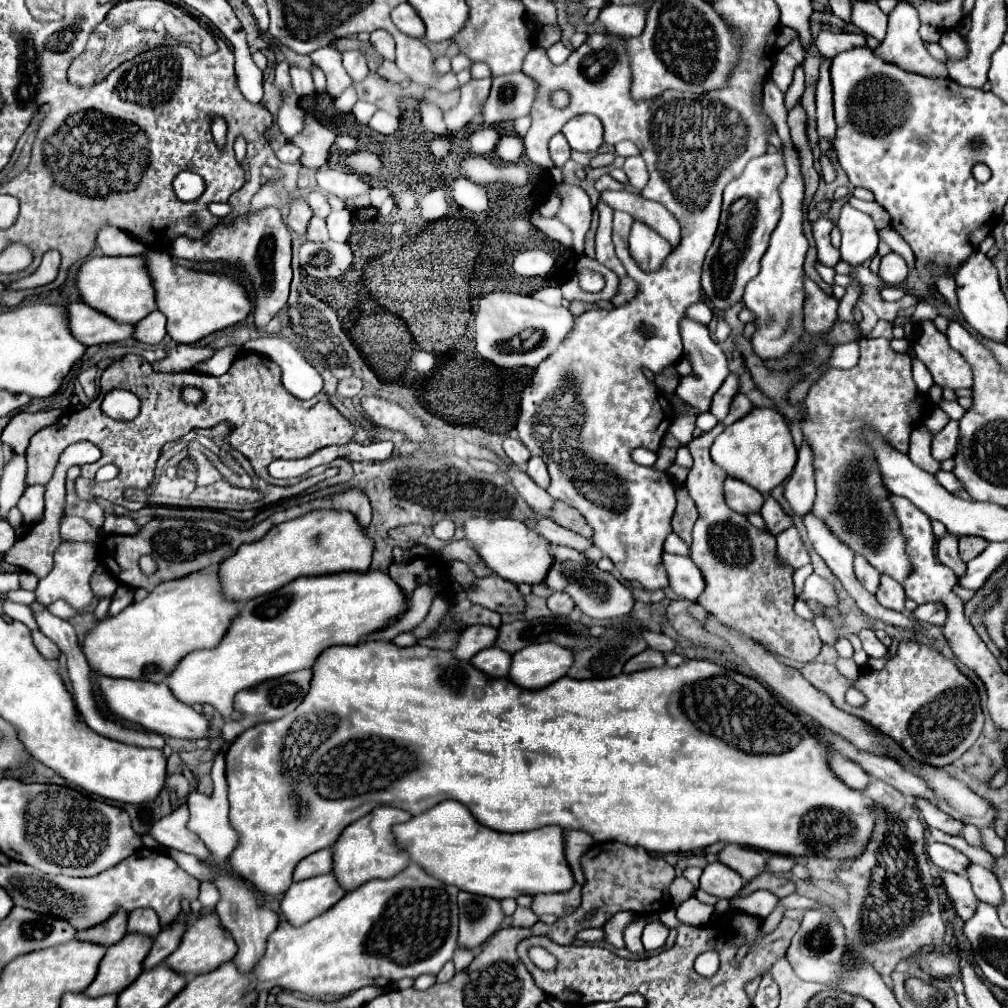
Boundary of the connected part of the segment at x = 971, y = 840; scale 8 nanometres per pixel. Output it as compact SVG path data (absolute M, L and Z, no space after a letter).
M966 825L966 827L964 827L964 831L962 831L962 837L968 841L968 845L974 845L974 847L984 849L982 835L980 835L980 831L978 831L974 825Z

